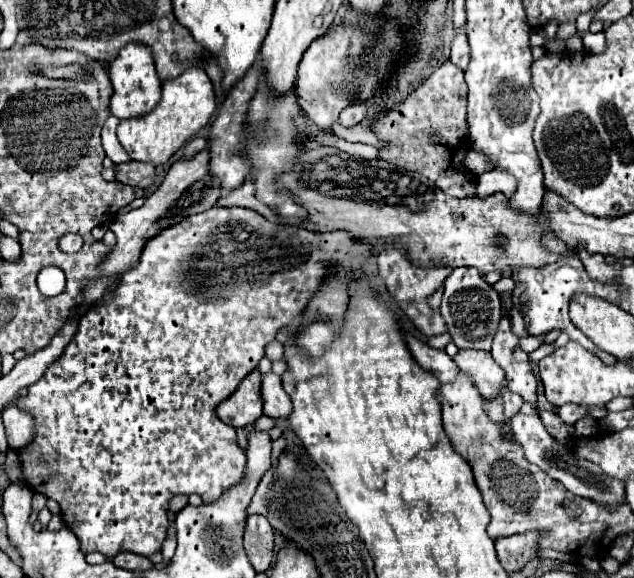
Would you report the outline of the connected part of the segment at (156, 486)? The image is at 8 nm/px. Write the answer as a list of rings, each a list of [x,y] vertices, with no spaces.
[[[214,205],[204,213],[192,215],[180,221],[180,225],[164,229],[162,233],[158,233],[158,237],[154,237],[154,241],[146,243],[138,269],[122,273],[122,281],[114,285],[114,293],[106,293],[106,297],[98,301],[98,305],[94,305],[94,309],[90,309],[86,317],[82,317],[74,341],[64,349],[64,355],[58,357],[54,365],[50,365],[48,375],[30,385],[28,395],[18,399],[18,407],[30,411],[36,417],[34,441],[22,451],[18,451],[26,481],[30,489],[60,503],[62,509],[60,517],[64,519],[68,529],[78,537],[80,549],[84,553],[100,551],[112,559],[122,551],[134,551],[138,555],[150,557],[162,549],[162,543],[166,539],[168,501],[174,495],[198,493],[202,497],[202,503],[214,503],[230,487],[242,481],[246,469],[246,453],[236,443],[236,429],[222,423],[216,417],[214,413],[216,405],[226,397],[230,397],[234,389],[240,385],[240,381],[258,365],[258,361],[264,357],[266,343],[272,341],[282,327],[298,323],[298,317],[306,307],[306,297],[310,297],[310,289],[314,289],[314,285],[318,285],[318,277],[322,277],[322,263],[326,265],[326,261],[338,261],[340,265],[358,269],[368,253],[370,247],[362,245],[358,239],[342,231],[312,233],[302,227],[286,227],[270,223],[266,217],[262,217],[252,209],[220,207],[220,205]]]

